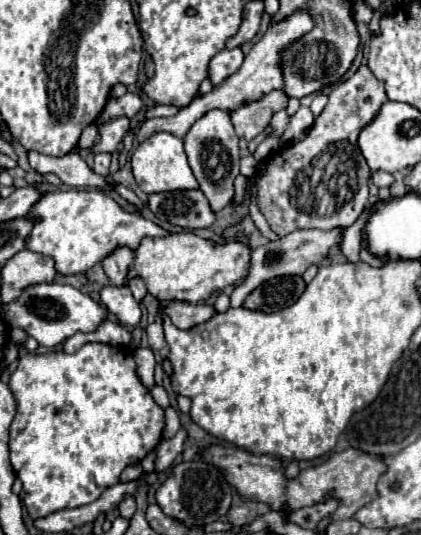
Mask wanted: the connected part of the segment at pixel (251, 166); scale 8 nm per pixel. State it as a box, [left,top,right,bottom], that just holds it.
[240,155,258,177]

